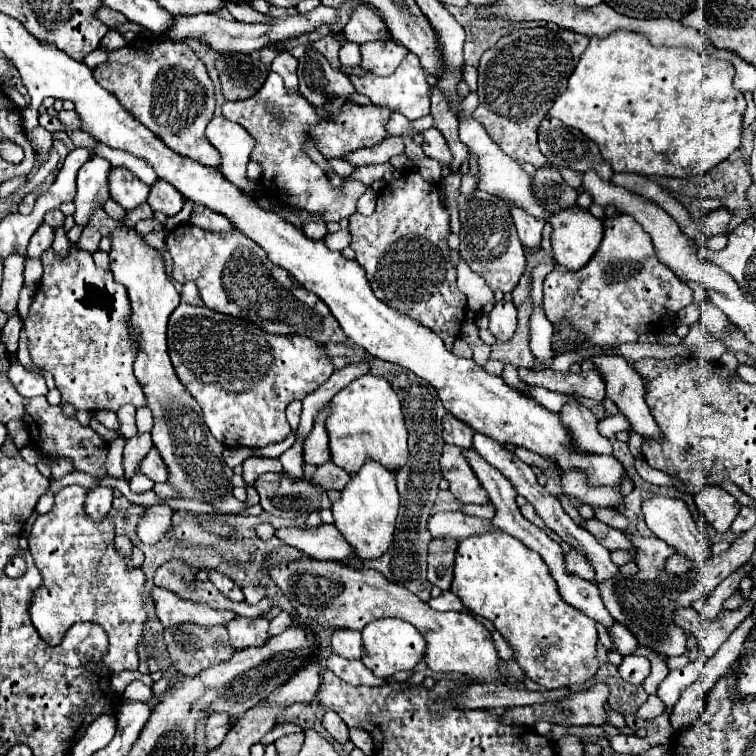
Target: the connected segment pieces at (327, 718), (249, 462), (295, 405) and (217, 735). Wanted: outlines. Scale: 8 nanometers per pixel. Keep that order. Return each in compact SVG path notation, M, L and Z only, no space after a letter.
M325 712L323 716L323 726L325 730L341 744L345 744L349 740L349 730L347 730L347 724L335 714L335 712Z
M251 456L243 462L243 478L249 486L259 474L265 474L265 472L283 472L283 466L275 458L259 458L259 456Z
M293 400L293 402L287 406L287 420L289 420L289 424L291 424L293 430L297 428L299 418L301 418L301 400Z
M211 714L205 722L205 732L207 732L207 738L205 738L205 748L207 750L215 750L225 734L229 732L229 718L227 714Z

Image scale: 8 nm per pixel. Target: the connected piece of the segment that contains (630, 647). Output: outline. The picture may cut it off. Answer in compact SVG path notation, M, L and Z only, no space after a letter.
M615 622L613 628L609 630L609 636L611 636L611 640L613 640L613 644L615 644L615 648L621 656L629 656L629 654L635 652L635 648L637 648L635 636L625 626Z

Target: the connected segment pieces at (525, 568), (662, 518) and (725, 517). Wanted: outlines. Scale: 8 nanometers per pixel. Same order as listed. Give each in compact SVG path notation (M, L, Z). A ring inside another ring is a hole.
M493 528L483 534L473 534L457 542L455 568L451 592L461 598L461 602L475 614L491 620L495 628L503 634L503 638L513 646L515 660L523 668L525 676L533 682L545 686L547 690L563 688L571 684L583 684L597 672L597 622L585 616L581 610L569 606L557 590L555 580L549 574L543 558L529 550L521 540L509 536L507 532Z
M653 494L649 498L643 500L641 504L643 508L643 516L645 516L645 522L649 526L649 530L665 540L669 546L673 546L679 554L683 556L689 556L691 560L695 560L697 566L701 566L709 556L711 556L711 544L707 542L707 538L697 530L693 518L691 518L691 512L687 508L687 504L683 500L677 500L677 498L669 498L669 496L661 496L661 494Z
M705 486L695 496L695 502L697 502L697 508L705 514L707 522L717 532L727 532L741 508L739 502L721 486Z

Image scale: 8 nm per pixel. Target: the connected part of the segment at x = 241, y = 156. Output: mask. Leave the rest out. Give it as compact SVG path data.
M213 116L207 126L207 138L221 154L223 176L227 176L229 182L239 186L247 194L253 194L259 184L249 182L245 176L249 154L253 150L253 138L249 136L249 132L241 124L233 124L223 116Z

